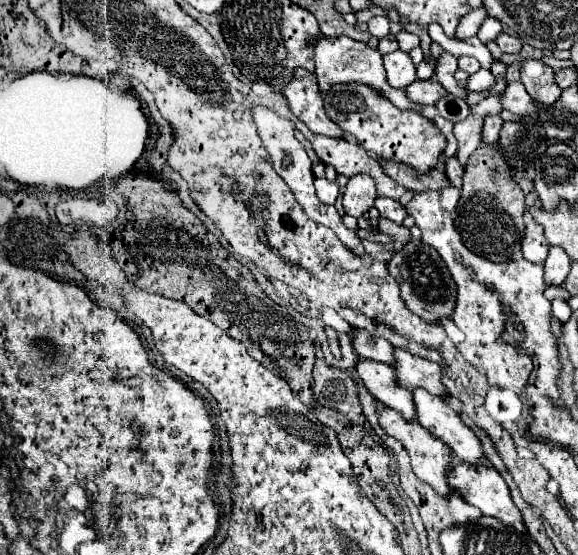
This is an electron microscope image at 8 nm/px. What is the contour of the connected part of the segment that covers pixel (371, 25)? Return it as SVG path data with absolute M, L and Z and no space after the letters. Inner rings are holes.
M371 17L367 21L367 29L369 29L371 35L383 39L383 37L389 35L389 19L387 17Z

